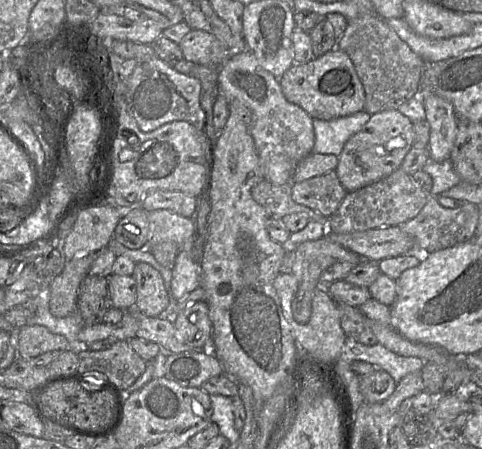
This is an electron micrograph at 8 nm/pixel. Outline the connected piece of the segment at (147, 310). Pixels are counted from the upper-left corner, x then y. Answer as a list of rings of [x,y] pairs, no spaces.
[[[135,263],[132,277],[137,284],[135,309],[147,317],[165,314],[170,304],[161,274],[151,265]]]

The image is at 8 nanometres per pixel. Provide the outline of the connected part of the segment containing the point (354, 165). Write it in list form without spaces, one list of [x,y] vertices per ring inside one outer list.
[[[397,109],[372,114],[362,129],[345,143],[338,156],[335,172],[341,185],[352,192],[387,177],[400,167],[414,142],[413,122]]]

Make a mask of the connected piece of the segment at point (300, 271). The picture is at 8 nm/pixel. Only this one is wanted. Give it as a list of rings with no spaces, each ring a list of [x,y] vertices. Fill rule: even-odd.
[[[325,237],[306,241],[293,247],[293,262],[290,269],[298,282],[298,290],[292,300],[292,314],[296,322],[305,324],[311,316],[312,297],[323,270],[337,262],[358,265],[363,259]]]

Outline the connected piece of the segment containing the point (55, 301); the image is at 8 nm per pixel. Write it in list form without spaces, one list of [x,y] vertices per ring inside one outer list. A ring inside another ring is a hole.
[[[89,253],[66,261],[62,272],[48,287],[48,302],[51,314],[57,318],[66,317],[77,308],[77,294],[82,280],[99,253]]]

